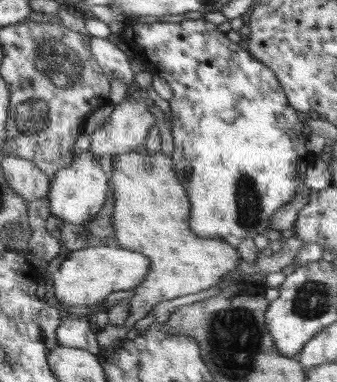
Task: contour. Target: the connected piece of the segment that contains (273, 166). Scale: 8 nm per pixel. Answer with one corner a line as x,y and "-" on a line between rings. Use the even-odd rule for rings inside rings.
204,17
200,19
183,20
178,23
171,22
150,22
150,24
128,20
122,32
119,33
122,40
132,49
133,57
145,63
154,75
162,77
170,88
172,88
172,99
170,99
171,131
174,138
174,150
172,151
172,163
178,181
188,194
190,202
189,228
192,233
200,237
218,237
229,243
232,247
238,247
238,243
244,238
254,238
258,234
264,233
269,226
274,213
288,204
296,193
296,187
300,181
305,181
307,169
316,161
318,157
315,153
306,150
308,136
304,136
304,123
298,116
298,112
288,104
288,99
276,80
276,75
272,74
261,61
252,57
246,50
240,48
236,42
232,42
226,33
217,28
218,25
208,22

